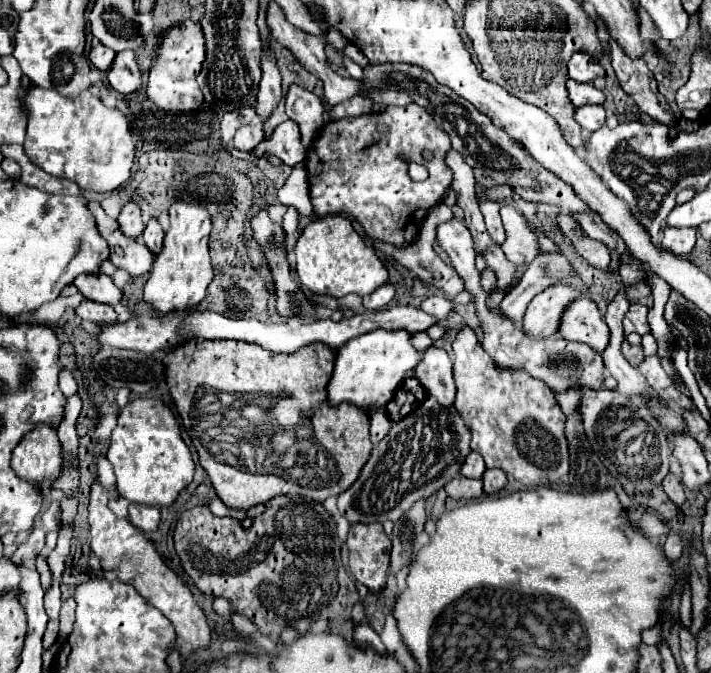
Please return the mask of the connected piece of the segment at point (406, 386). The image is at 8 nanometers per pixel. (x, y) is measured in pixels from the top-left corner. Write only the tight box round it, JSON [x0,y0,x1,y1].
[387,377,427,421]

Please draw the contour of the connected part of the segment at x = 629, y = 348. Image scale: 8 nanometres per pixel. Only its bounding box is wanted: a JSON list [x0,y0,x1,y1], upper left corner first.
[623,341,643,367]

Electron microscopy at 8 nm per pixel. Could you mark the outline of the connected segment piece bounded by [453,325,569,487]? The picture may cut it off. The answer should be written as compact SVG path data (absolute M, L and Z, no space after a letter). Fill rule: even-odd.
M465 325L459 329L453 341L453 375L457 385L455 407L471 427L471 449L481 453L487 469L503 469L507 475L513 475L525 487L537 485L557 485L563 483L561 477L569 473L569 451L565 437L567 417L559 409L553 391L539 379L529 377L527 373L501 373L495 369L489 355L477 343L475 333Z

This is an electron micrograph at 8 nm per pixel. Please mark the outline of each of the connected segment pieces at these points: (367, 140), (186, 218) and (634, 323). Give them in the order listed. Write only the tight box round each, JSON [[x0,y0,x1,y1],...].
[[307,105,453,247],[143,201,213,315],[623,303,651,335]]

